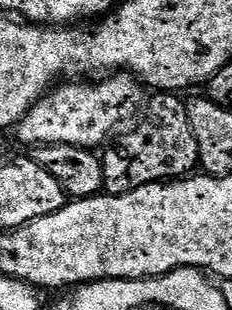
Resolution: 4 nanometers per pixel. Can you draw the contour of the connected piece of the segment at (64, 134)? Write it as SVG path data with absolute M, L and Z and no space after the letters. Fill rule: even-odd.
M125 71L106 77L109 78L102 85L95 86L93 90L75 87L69 97L59 101L47 99L31 109L19 126L22 143L26 147L36 143L78 145L84 149L100 146L112 134L109 132L113 128L116 130L118 126L134 116L132 113L136 111L137 104L141 101L142 86L136 77Z

